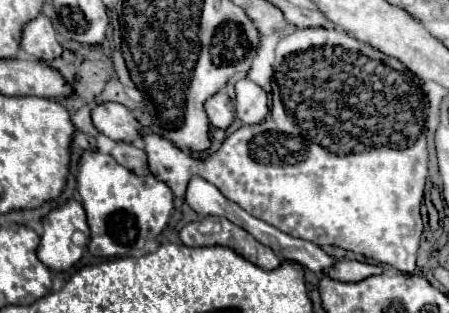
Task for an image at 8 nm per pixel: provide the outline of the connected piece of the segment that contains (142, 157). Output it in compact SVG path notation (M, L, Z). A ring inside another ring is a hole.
M117 143L117 147L111 151L111 155L113 155L113 159L119 165L123 165L125 169L129 169L135 175L139 175L139 177L151 175L149 163L147 163L147 153L137 149L135 145L131 145L131 143Z

